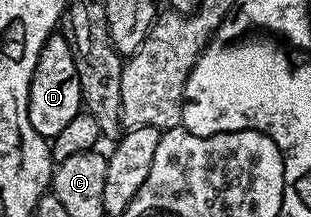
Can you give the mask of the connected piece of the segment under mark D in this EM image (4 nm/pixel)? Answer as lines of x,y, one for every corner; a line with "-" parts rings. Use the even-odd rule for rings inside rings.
54,34
43,42
43,50
39,50
39,62
33,71
29,87
29,117
31,126
46,138
59,134
82,111
81,91
79,90
79,74
75,74
75,58
73,47
69,45
68,35

